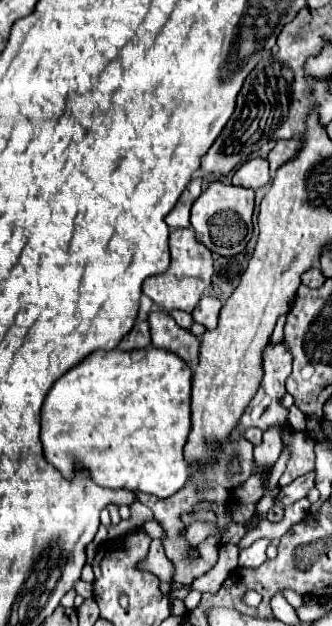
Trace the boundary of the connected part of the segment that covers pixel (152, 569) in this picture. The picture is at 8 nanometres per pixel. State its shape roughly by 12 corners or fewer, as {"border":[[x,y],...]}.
{"border":[[160,539],[152,541],[138,569],[172,583],[174,565],[164,557]]}

